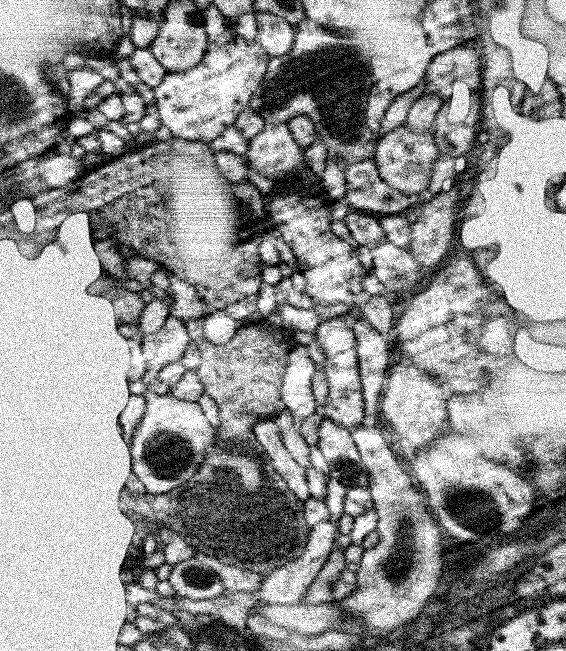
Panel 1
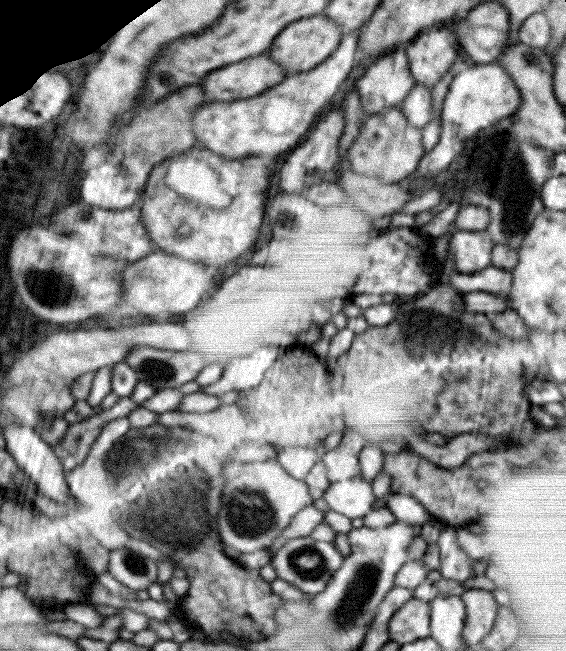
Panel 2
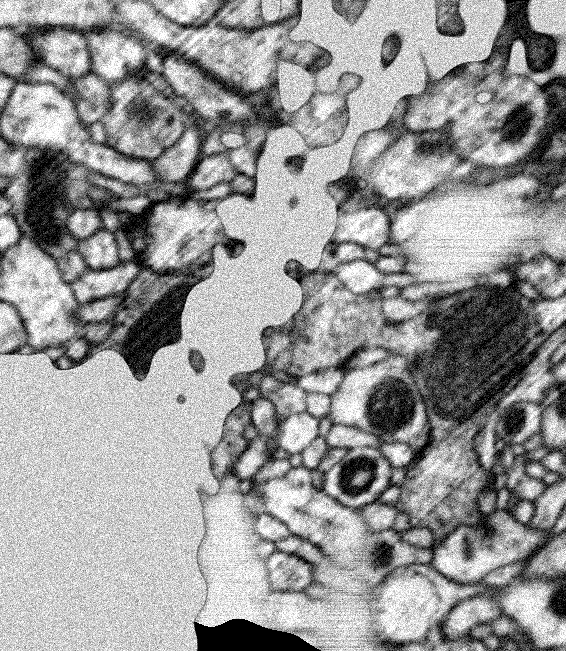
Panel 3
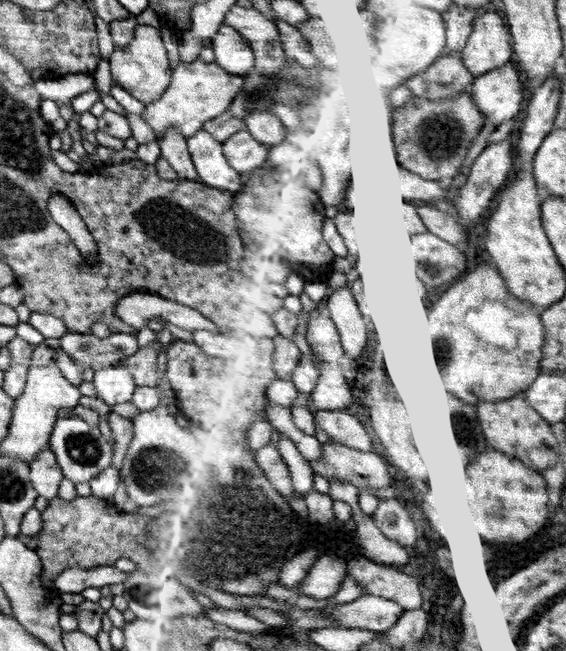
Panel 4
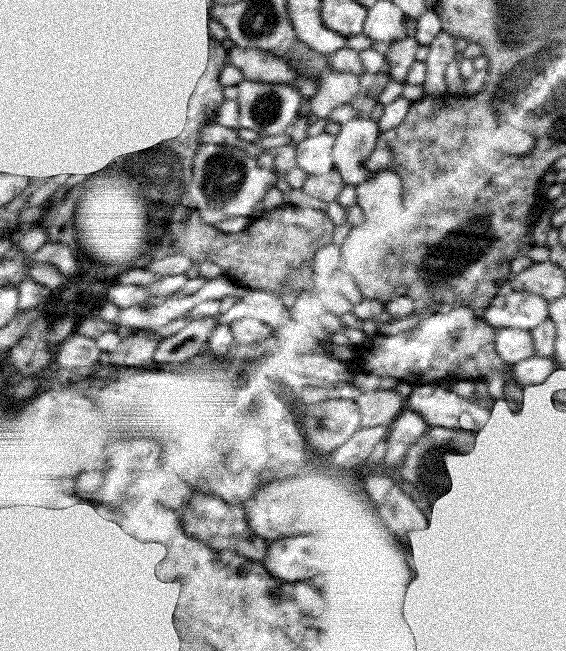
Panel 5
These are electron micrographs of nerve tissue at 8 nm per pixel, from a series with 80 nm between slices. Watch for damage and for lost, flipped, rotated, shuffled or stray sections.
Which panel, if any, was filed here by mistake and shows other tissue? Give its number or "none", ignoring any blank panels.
none

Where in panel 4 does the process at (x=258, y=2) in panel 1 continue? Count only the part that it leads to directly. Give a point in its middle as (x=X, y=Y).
(x=256, y=27)

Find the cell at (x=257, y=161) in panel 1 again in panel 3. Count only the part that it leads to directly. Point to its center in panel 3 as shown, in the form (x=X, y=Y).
(x=100, y=251)

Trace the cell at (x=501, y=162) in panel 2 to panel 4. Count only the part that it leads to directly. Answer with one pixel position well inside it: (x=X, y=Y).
(x=294, y=87)

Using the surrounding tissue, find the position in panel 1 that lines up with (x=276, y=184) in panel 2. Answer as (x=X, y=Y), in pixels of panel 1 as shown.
(x=437, y=268)

